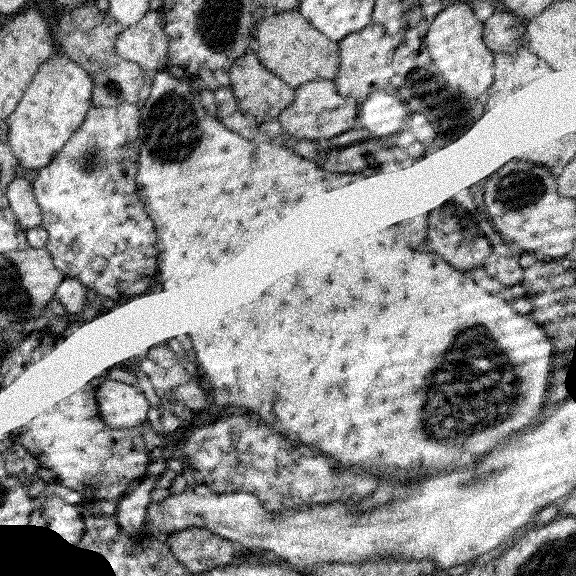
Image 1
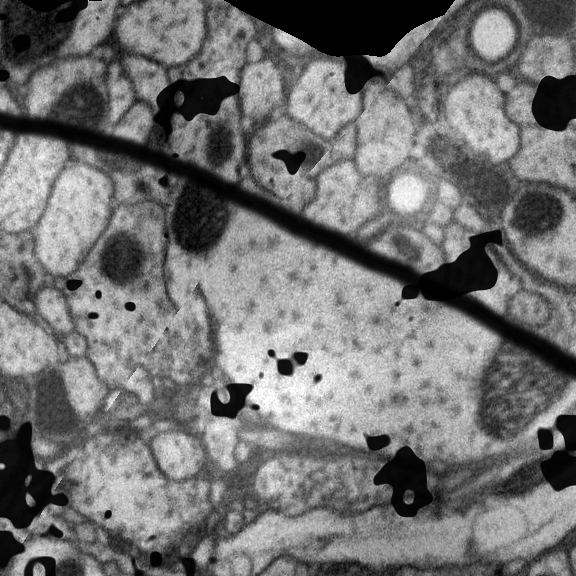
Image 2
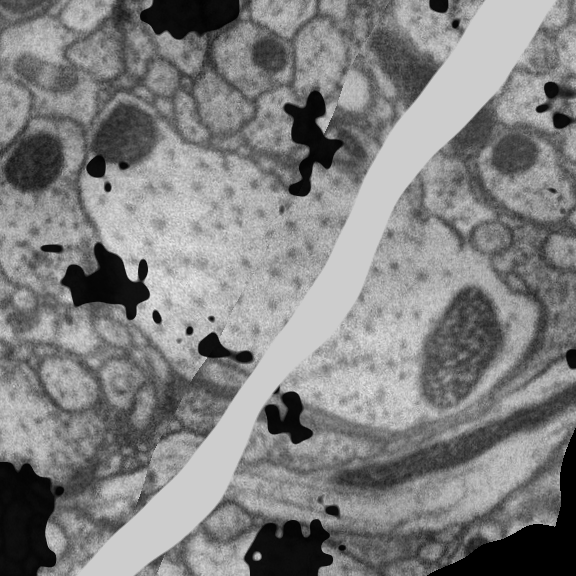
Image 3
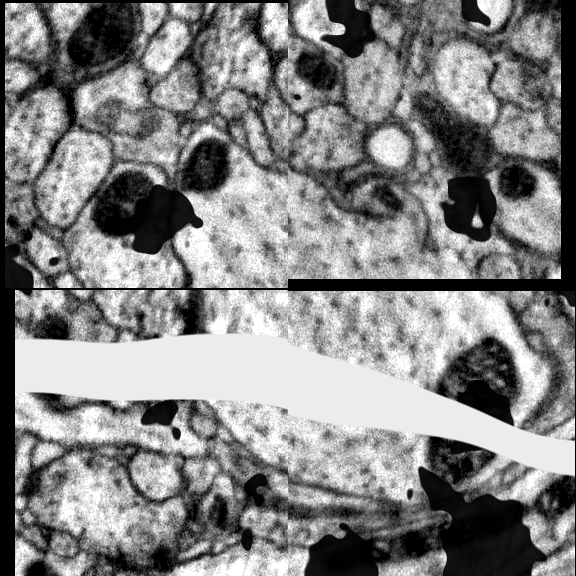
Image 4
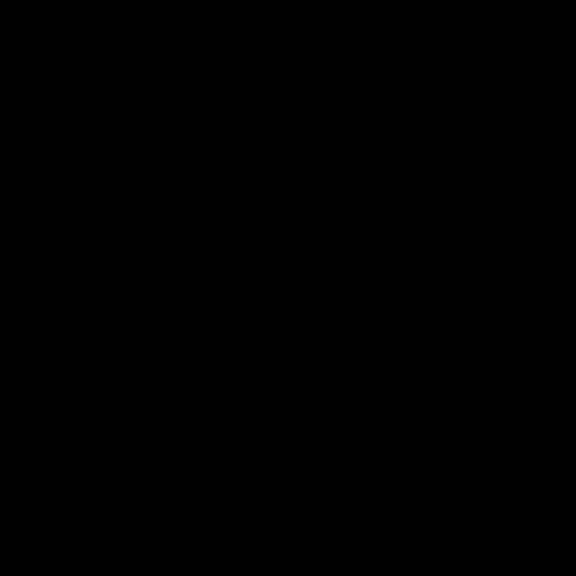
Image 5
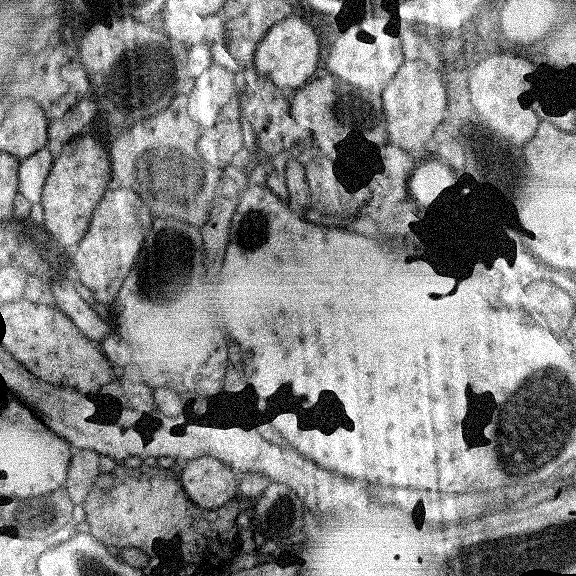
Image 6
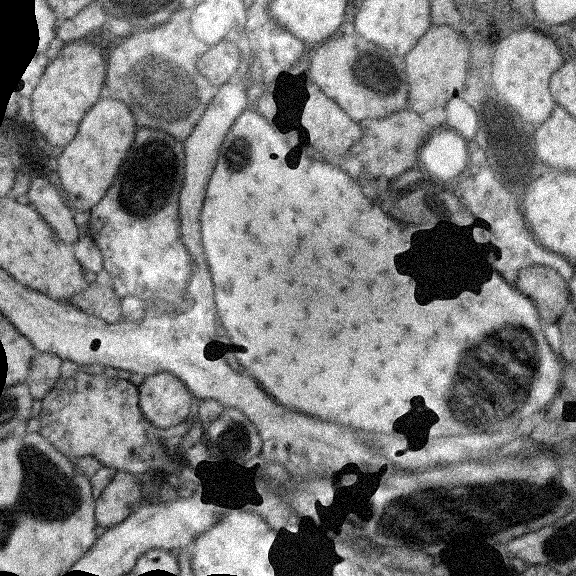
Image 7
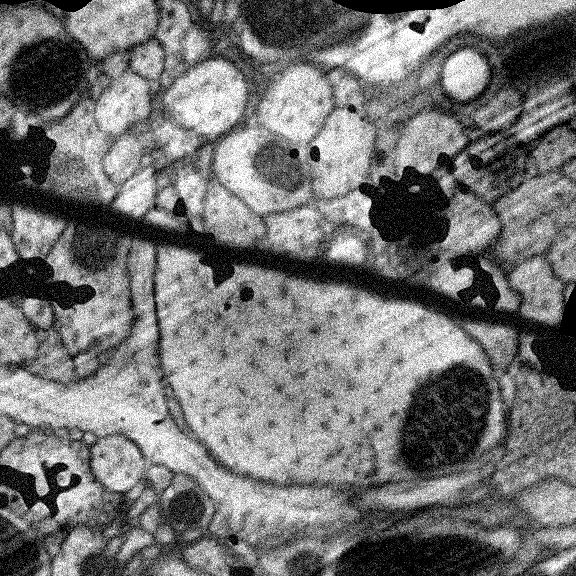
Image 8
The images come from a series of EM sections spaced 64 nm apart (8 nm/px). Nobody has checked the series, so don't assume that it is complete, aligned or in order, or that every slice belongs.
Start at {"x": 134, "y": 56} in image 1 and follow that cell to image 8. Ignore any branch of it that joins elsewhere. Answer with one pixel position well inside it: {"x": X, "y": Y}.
{"x": 123, "y": 159}

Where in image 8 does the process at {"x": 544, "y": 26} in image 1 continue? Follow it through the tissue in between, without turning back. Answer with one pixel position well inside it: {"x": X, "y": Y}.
{"x": 561, "y": 145}

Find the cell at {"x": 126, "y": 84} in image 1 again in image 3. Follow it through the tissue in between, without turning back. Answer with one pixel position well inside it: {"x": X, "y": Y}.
{"x": 31, "y": 52}

